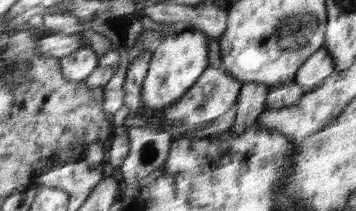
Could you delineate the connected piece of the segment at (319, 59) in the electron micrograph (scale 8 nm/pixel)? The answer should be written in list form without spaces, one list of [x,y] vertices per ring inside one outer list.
[[[323,46],[297,70],[295,82],[300,84],[305,94],[310,93],[334,71],[335,64],[331,54],[326,50],[326,46]]]

